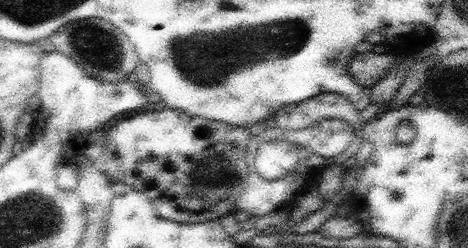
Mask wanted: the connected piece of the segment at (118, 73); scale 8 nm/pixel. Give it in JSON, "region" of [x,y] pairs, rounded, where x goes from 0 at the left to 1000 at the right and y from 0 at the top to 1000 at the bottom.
{"region":[[[216,73],[147,89],[118,125],[103,165],[113,165],[113,181],[107,181],[111,198],[152,226],[194,315],[224,335],[259,335],[280,319],[276,294],[288,294],[293,262],[301,254],[286,173],[252,109]]]}

